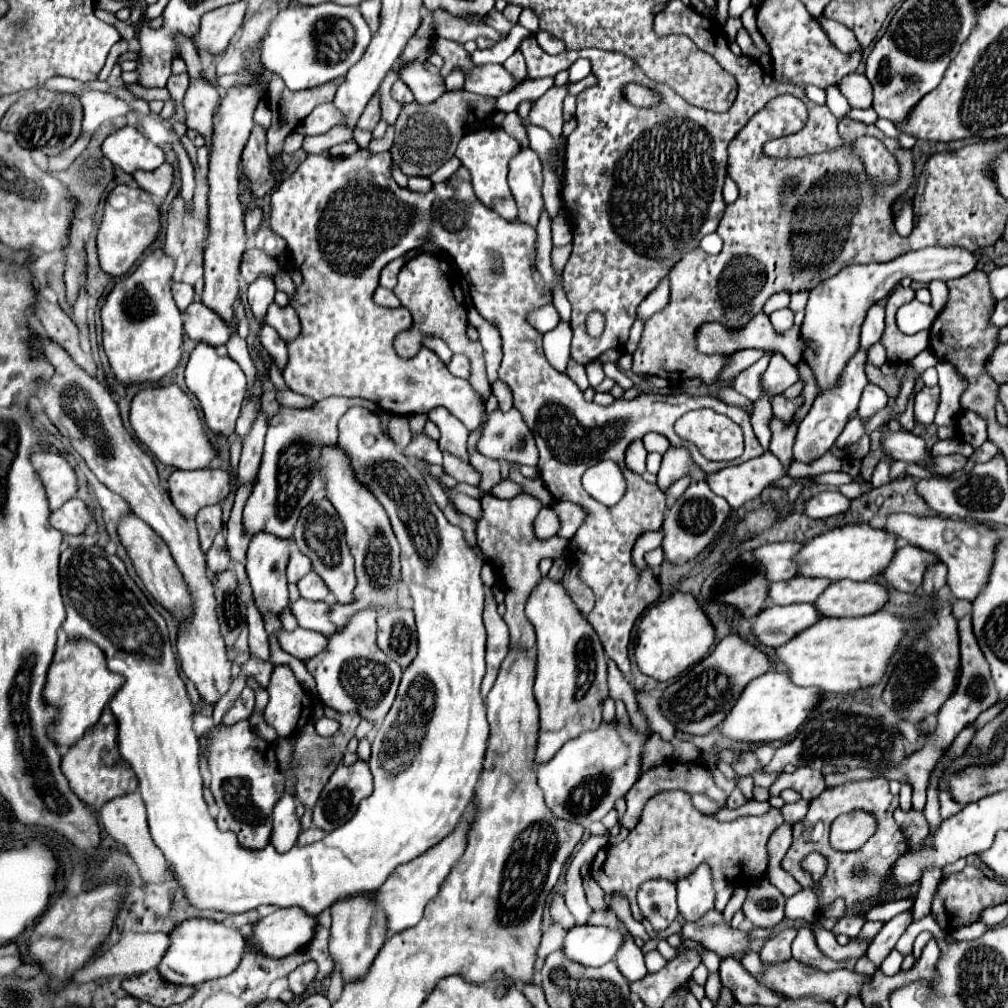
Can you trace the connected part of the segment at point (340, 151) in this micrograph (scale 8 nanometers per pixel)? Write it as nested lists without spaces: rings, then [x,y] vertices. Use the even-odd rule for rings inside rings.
[[[352,138],[352,140],[348,140],[348,142],[342,142],[342,144],[332,146],[330,150],[334,150],[334,156],[350,156],[350,154],[354,154],[358,148],[360,148],[360,146],[358,146],[356,140]]]

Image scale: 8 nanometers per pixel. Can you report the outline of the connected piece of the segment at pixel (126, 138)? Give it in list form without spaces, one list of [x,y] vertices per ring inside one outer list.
[[[132,126],[112,132],[102,142],[102,154],[128,174],[132,174],[136,168],[156,170],[160,164],[164,164],[164,152]]]

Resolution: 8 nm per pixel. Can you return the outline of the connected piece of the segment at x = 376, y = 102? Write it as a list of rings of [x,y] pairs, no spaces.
[[[376,92],[372,96],[372,100],[368,102],[368,106],[366,106],[366,110],[360,116],[360,120],[358,120],[356,126],[362,128],[362,130],[374,130],[376,124],[378,124],[378,120],[380,120],[380,94]]]

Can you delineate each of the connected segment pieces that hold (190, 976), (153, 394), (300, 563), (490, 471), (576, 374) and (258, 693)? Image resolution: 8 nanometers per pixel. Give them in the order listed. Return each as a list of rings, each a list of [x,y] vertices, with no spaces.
[[[188,918],[180,922],[170,934],[170,946],[162,956],[158,974],[170,984],[188,984],[198,986],[206,980],[228,976],[240,964],[240,958],[246,950],[246,938],[236,928],[226,928],[222,922],[206,918]]]
[[[176,384],[148,386],[136,392],[130,402],[130,424],[138,440],[146,444],[162,464],[170,464],[180,470],[200,470],[208,468],[216,458],[194,402]]]
[[[294,550],[290,554],[290,562],[288,562],[288,582],[298,582],[302,576],[306,576],[312,570],[312,562],[308,556],[304,556],[300,550]]]
[[[484,414],[484,420],[482,424],[470,432],[468,436],[468,456],[470,456],[470,464],[482,474],[482,482],[480,482],[480,488],[482,490],[490,490],[492,486],[496,486],[502,478],[500,478],[500,464],[492,458],[486,458],[484,454],[478,452],[476,444],[482,436],[482,428],[484,428],[484,422],[486,422],[486,414]]]
[[[570,358],[566,372],[568,372],[568,376],[570,376],[582,390],[586,390],[586,388],[590,386],[590,384],[588,384],[588,376],[586,376],[586,368],[584,368],[582,364],[578,364],[576,360]]]
[[[248,677],[246,683],[255,692],[255,707],[254,707],[254,710],[256,710],[256,712],[262,712],[262,710],[264,710],[264,708],[266,708],[268,700],[269,700],[268,693],[266,692],[266,690],[264,688],[261,688],[256,683],[254,678],[252,678],[252,677]]]

